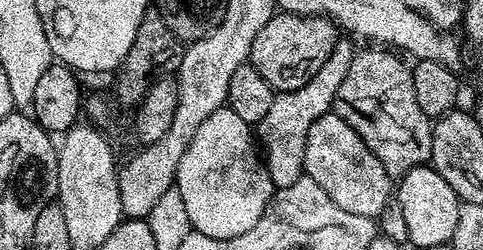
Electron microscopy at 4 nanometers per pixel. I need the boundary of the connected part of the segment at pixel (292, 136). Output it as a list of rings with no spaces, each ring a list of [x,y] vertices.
[[[345,39],[338,40],[330,57],[317,70],[316,75],[297,90],[276,94],[269,113],[265,113],[265,117],[259,120],[257,143],[261,148],[261,155],[265,160],[269,177],[274,181],[276,188],[293,185],[293,181],[297,181],[305,173],[303,158],[309,125],[313,125],[317,117],[328,114],[332,110],[337,89],[345,73],[348,72],[354,56],[355,48],[353,49]]]

